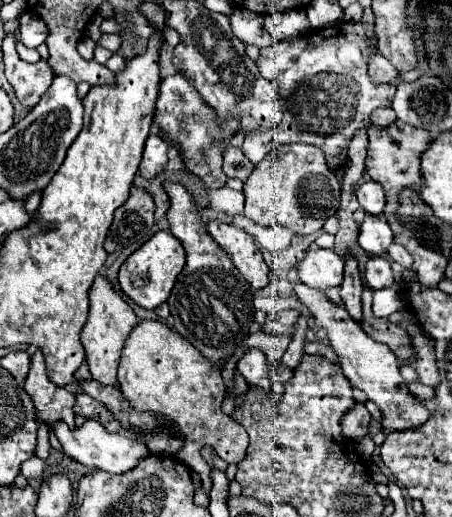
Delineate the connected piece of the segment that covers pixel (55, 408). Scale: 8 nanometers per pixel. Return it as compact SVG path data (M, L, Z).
M37 350L31 358L29 376L25 380L25 392L33 400L35 416L39 422L51 426L53 422L61 420L71 428L75 426L73 424L75 414L71 410L75 404L75 396L71 392L67 392L65 388L59 388L53 382L49 382L41 350Z

